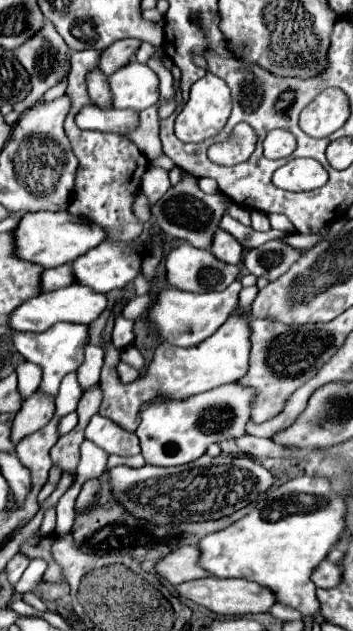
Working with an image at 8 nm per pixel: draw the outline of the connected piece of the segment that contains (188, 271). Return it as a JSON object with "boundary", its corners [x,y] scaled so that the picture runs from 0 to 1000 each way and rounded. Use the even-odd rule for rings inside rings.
{"boundary":[[[535,385],[496,391],[473,404],[473,445],[513,461],[632,461],[671,439],[677,423],[620,414],[598,398],[558,395]]]}

